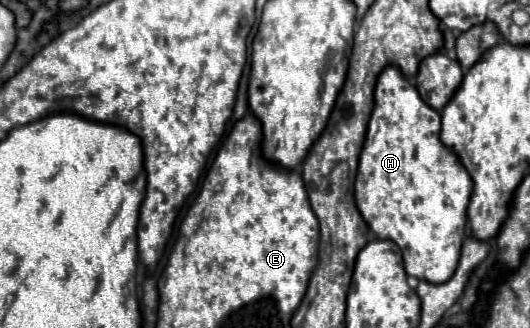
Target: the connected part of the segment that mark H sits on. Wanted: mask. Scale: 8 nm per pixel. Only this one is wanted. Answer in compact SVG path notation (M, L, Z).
M445 53L421 61L417 89L397 67L385 67L377 79L375 107L355 179L357 209L375 237L399 245L407 275L435 285L449 281L457 267L473 189L473 181L457 155L439 139L441 115L437 111L447 105L461 81L461 65Z

